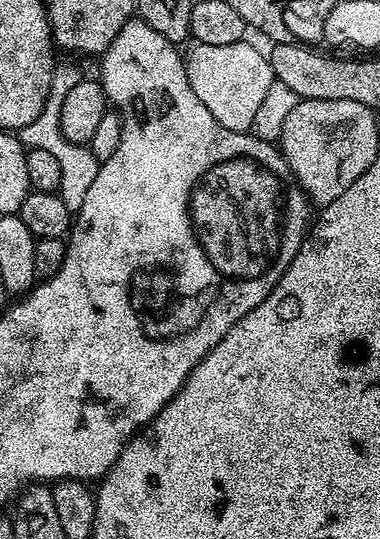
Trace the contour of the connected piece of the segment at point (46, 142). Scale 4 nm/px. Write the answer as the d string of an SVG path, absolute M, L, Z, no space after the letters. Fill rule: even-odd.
M66 64L63 68L62 65L55 67L50 93L44 102L44 110L40 110L40 115L32 122L28 122L28 126L19 128L16 132L16 137L24 149L48 150L55 156L56 163L60 166L60 186L57 193L62 197L64 206L68 206L68 210L72 214L77 214L80 206L84 206L84 198L88 194L88 189L92 187L92 182L96 182L100 163L90 153L87 145L68 142L68 138L64 138L64 134L60 130L60 106L64 106L64 94L68 94L68 90L72 90L72 86L76 86L79 79L80 72L77 72L72 65Z

